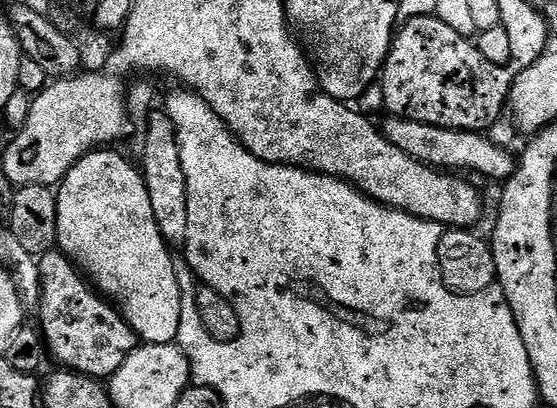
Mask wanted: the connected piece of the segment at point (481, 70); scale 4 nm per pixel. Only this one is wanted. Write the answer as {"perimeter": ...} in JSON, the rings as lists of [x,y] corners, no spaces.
{"perimeter":[[[440,16],[412,18],[410,24],[399,27],[392,39],[388,58],[384,61],[384,106],[389,115],[397,118],[409,118],[451,130],[488,132],[509,105],[514,77],[513,71],[510,71],[508,66],[490,64],[490,60],[478,52],[475,41],[468,39],[467,42],[450,23],[443,22]]]}

